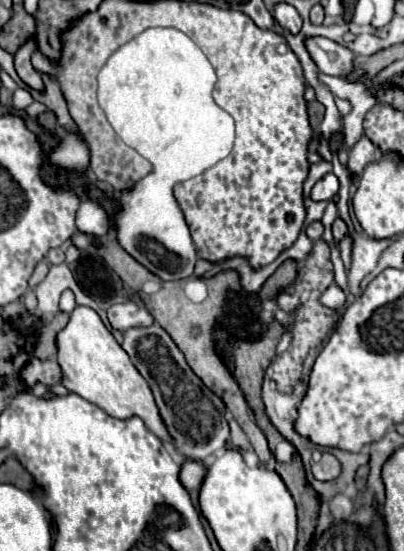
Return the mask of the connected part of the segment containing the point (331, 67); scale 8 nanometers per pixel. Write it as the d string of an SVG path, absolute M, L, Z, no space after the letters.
M325 37L307 39L305 45L321 73L335 75L335 77L347 77L355 71L355 53L351 49L331 39L325 39Z

